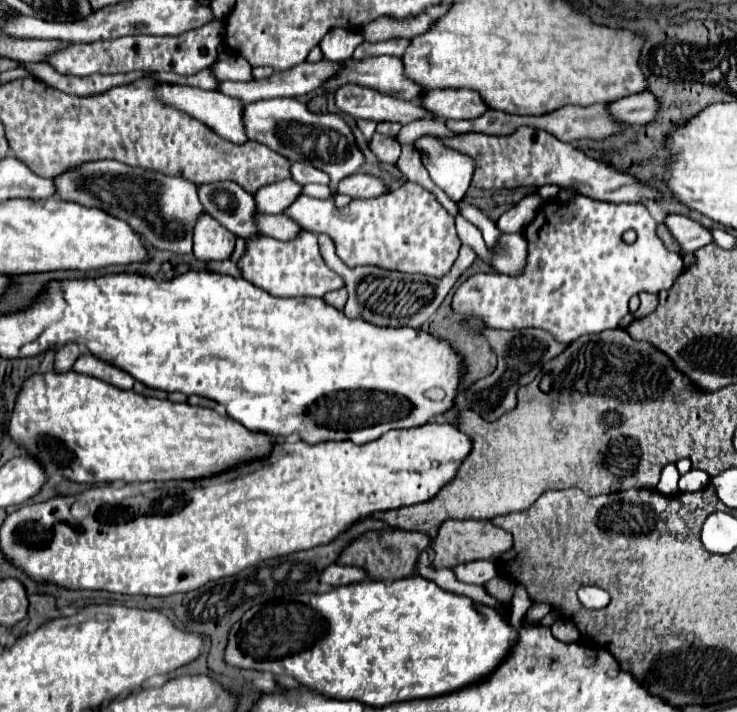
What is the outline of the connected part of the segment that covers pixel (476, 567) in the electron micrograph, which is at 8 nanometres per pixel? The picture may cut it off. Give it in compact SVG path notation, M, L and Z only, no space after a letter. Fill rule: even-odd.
M471 561L471 563L457 565L453 571L459 581L473 583L473 585L485 585L489 579L499 575L495 561Z

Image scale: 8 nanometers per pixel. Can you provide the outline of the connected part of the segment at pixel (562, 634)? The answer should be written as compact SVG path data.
M559 619L551 626L552 635L564 643L574 643L579 640L579 631L569 619Z

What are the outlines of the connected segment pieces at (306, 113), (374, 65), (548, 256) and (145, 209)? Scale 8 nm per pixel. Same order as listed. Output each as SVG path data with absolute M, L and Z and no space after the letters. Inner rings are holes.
M263 99L245 107L245 131L247 137L287 157L289 161L307 161L313 167L325 171L331 183L339 183L347 175L357 173L365 165L363 153L357 149L351 127L343 117L335 113L313 113L297 99Z
M371 57L363 61L347 61L341 73L323 85L325 91L335 91L343 83L357 83L361 87L379 89L383 93L401 97L405 101L421 99L425 87L411 83L403 71L403 61L397 57Z
M577 195L571 203L549 201L541 207L537 219L527 225L525 239L529 241L529 259L525 273L521 277L507 277L499 273L477 273L469 277L453 297L455 311L463 315L477 315L489 327L497 329L539 327L549 331L555 339L571 343L579 335L617 329L619 321L629 313L629 299L633 295L639 295L643 291L659 293L663 289L669 289L685 269L683 259L677 253L669 251L657 237L657 221L649 215L645 205L615 205L593 201L583 195ZM627 229L637 231L637 241L633 245L627 245L621 239Z
M95 161L59 175L55 185L61 199L85 207L97 207L127 221L155 249L181 255L193 251L193 227L203 213L203 205L199 203L197 185L189 179L147 171L143 167L129 167L119 161Z

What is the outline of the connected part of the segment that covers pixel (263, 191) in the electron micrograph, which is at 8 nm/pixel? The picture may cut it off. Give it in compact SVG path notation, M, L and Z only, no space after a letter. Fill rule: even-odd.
M285 179L267 187L261 187L253 197L257 201L257 207L261 213L283 213L299 195L303 193L303 187L295 183L293 179Z

